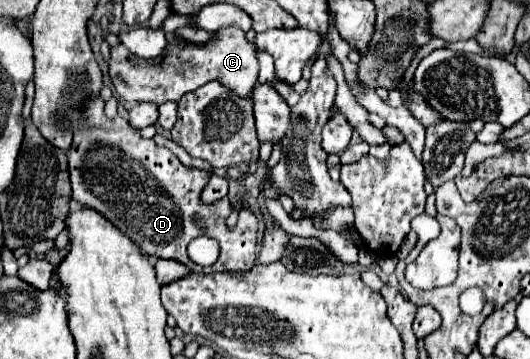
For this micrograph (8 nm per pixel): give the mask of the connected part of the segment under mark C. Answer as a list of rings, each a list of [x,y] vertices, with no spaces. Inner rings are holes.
[[[236,25],[220,29],[216,33],[216,39],[204,45],[184,45],[184,47],[166,45],[162,59],[154,59],[154,61],[138,59],[124,45],[112,47],[110,53],[112,53],[108,63],[110,79],[118,95],[128,103],[148,101],[154,105],[162,105],[166,101],[178,101],[184,93],[194,91],[206,85],[208,81],[220,81],[226,89],[234,91],[238,97],[248,97],[258,77],[256,47],[246,39],[244,31],[238,29]],[[170,53],[178,53],[178,55],[170,55]],[[170,57],[176,57],[178,63],[170,63]]]

